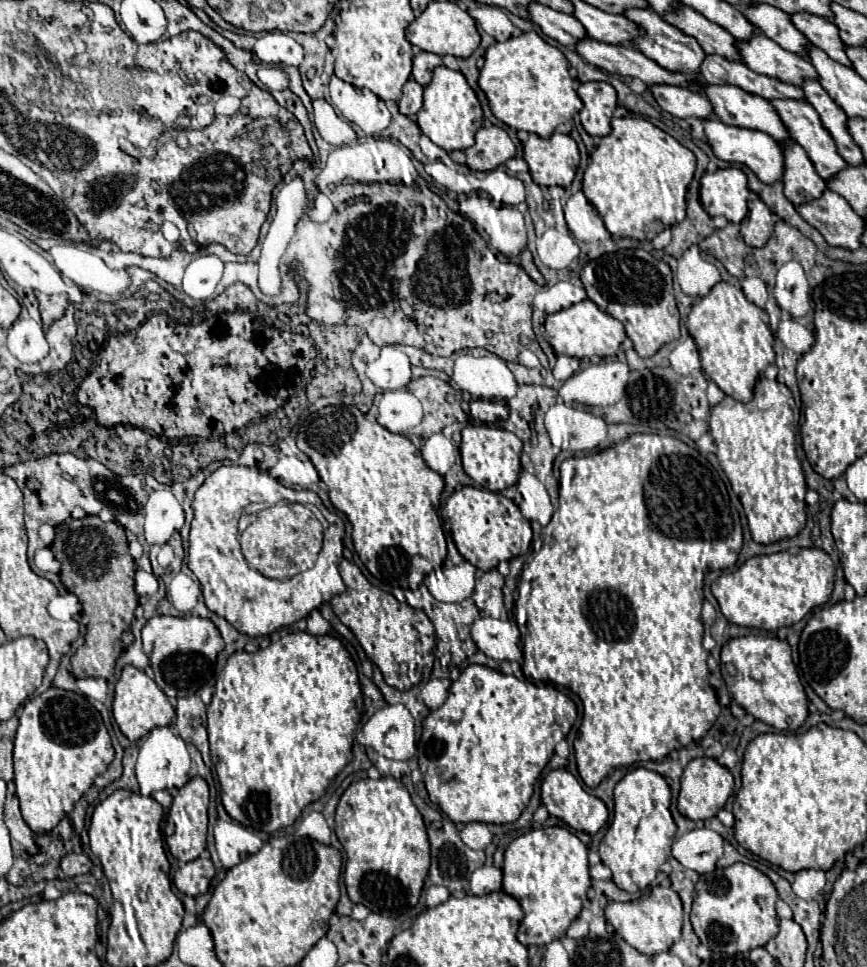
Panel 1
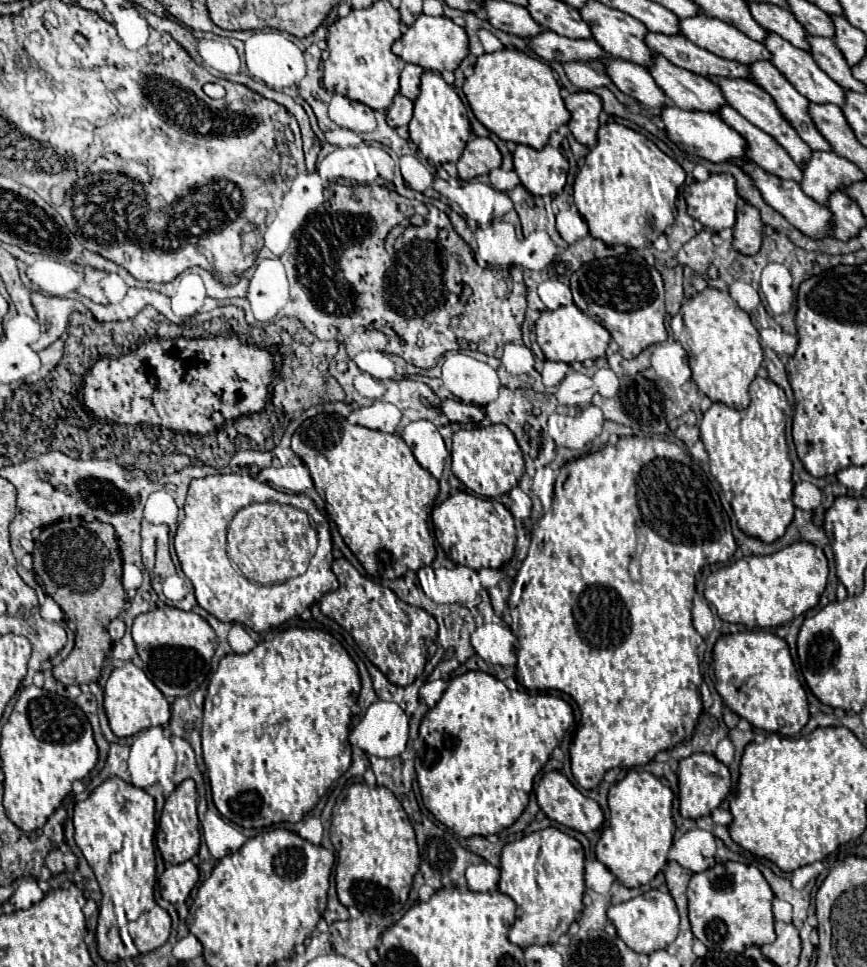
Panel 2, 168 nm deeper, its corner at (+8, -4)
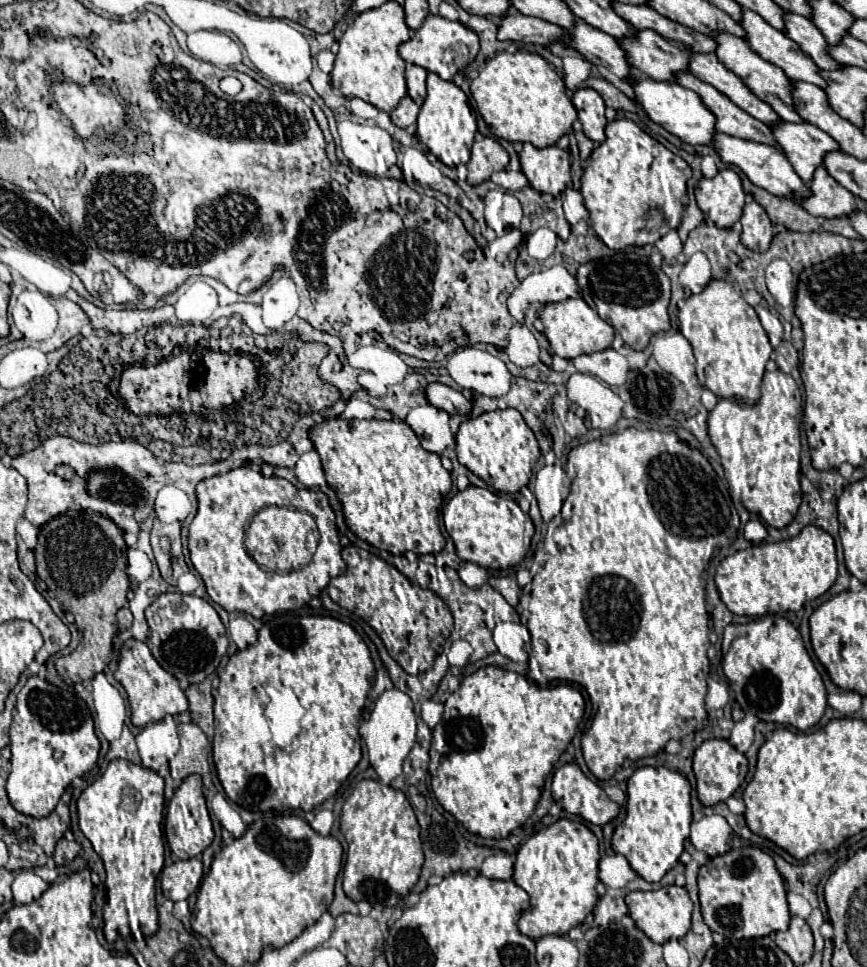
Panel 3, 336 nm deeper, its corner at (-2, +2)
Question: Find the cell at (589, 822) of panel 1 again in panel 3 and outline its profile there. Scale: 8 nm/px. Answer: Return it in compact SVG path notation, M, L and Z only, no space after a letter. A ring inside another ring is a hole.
M575 762L555 770L551 790L555 802L563 810L591 824L603 826L619 814L619 804L615 804L599 784L589 780Z

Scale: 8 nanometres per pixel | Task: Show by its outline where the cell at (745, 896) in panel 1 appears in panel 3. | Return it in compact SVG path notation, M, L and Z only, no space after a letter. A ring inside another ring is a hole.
M743 846L743 848L731 848L723 856L711 858L705 866L699 870L699 900L701 900L701 912L705 924L713 930L723 934L725 938L761 938L771 932L787 930L789 928L789 906L785 898L785 880L779 874L773 858L765 854L757 846Z

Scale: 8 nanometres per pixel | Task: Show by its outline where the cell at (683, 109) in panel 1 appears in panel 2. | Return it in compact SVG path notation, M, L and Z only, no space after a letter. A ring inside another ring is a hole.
M609 58L607 60L607 74L611 76L611 80L615 82L615 86L635 98L637 102L649 106L649 108L665 108L665 96L663 90L655 84L655 80L651 80L651 74L647 72L647 68L625 62L625 60L617 60L617 58Z

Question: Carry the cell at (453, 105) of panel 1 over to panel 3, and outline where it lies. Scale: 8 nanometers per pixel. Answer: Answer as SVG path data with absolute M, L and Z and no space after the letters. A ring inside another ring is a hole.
M429 72L427 76L427 98L421 106L419 120L417 120L417 138L419 142L433 154L437 160L441 160L447 166L467 164L469 152L473 146L473 136L477 132L477 120L475 114L469 108L467 96L461 88L457 88L453 82L447 82L439 78L437 74Z

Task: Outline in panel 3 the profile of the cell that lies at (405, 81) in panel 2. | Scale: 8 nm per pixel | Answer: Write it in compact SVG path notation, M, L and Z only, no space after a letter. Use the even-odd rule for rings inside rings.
M407 64L405 78L407 78L407 94L413 98L413 102L417 102L417 106L421 106L425 100L427 70L421 66L415 66L415 64Z

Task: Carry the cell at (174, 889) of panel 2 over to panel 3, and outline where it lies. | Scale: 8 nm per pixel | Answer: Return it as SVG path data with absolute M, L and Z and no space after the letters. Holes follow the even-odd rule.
M189 858L175 862L161 872L161 890L165 898L177 902L177 900L187 900L201 882L203 876L203 864L199 858Z

